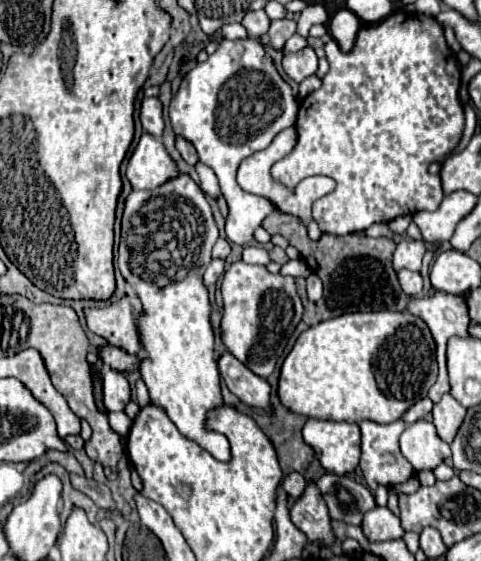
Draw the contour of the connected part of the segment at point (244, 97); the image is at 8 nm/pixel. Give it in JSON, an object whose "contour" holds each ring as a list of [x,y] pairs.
{"contour":[[[223,38],[219,42],[217,50],[213,54],[209,54],[209,58],[203,64],[195,64],[185,74],[177,96],[171,100],[169,118],[171,118],[175,134],[185,136],[197,148],[199,160],[203,164],[211,166],[219,178],[221,194],[225,196],[225,200],[229,204],[229,218],[225,222],[227,240],[233,244],[239,244],[239,246],[249,244],[253,240],[253,230],[257,226],[261,226],[263,218],[267,214],[271,214],[275,208],[271,206],[271,202],[267,202],[267,198],[261,198],[261,196],[241,190],[241,186],[237,184],[237,178],[235,178],[237,168],[253,152],[265,150],[281,130],[295,126],[295,120],[297,120],[297,104],[293,98],[293,92],[291,92],[289,84],[275,70],[273,60],[267,54],[267,50],[263,48],[263,44],[255,38],[243,38],[243,40],[225,40]]]}

